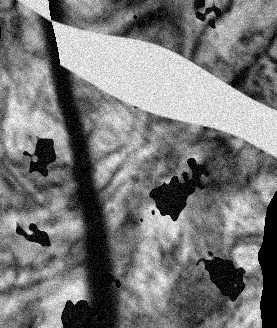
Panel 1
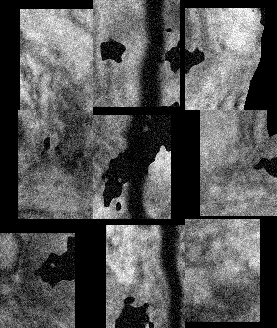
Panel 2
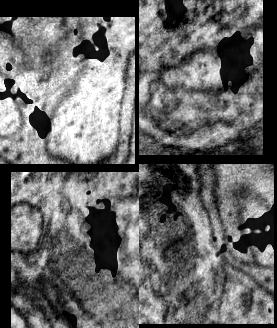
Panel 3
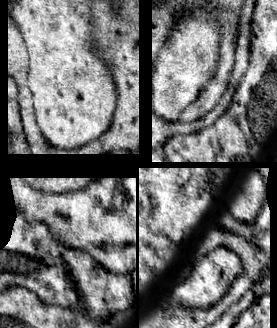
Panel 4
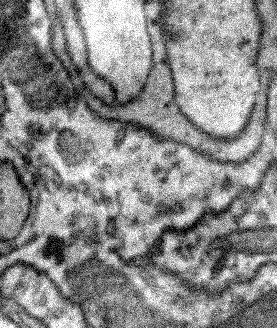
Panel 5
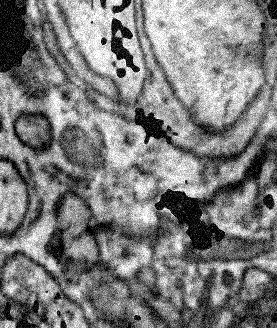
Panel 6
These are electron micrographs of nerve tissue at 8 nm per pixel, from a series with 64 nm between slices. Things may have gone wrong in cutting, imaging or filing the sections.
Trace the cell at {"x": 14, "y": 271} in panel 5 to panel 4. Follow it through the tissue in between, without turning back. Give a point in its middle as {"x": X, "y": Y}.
{"x": 210, "y": 277}

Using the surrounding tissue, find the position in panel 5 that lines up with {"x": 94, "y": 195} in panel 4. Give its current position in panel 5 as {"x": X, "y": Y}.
{"x": 192, "y": 169}

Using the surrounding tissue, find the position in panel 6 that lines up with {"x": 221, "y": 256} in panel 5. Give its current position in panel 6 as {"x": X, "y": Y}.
{"x": 214, "y": 262}

